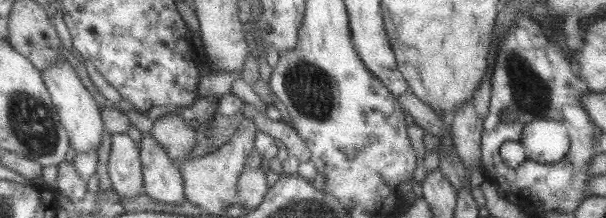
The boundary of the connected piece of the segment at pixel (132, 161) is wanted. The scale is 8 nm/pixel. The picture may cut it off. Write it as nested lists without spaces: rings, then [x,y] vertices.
[[[113,133],[107,172],[113,187],[123,197],[137,196],[142,185],[138,147],[127,133]]]

